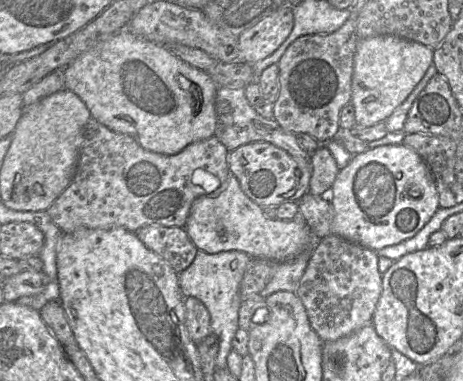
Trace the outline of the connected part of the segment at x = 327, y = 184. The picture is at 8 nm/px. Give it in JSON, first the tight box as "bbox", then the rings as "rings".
{"bbox":[309,146,341,196],"rings":[[[320,146],[311,156],[313,173],[309,192],[317,196],[328,196],[341,171],[327,146]]]}

